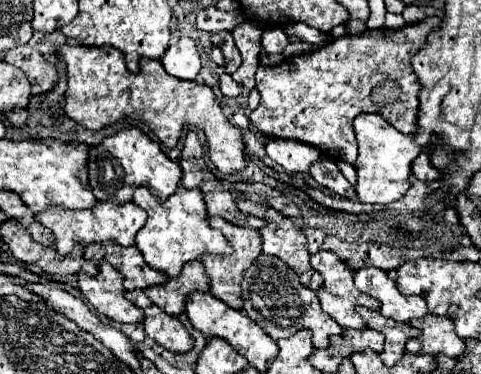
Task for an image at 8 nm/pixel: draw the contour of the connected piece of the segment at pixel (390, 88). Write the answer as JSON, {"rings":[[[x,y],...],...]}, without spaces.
{"rings":[[[432,16],[432,18],[426,18],[418,24],[408,24],[400,30],[390,30],[390,28],[378,28],[378,30],[366,30],[362,34],[356,34],[356,36],[342,36],[342,38],[334,38],[332,42],[312,50],[312,52],[306,52],[306,54],[296,54],[296,56],[290,56],[290,58],[284,58],[282,64],[276,64],[276,66],[260,66],[256,70],[256,90],[260,92],[260,106],[250,114],[250,122],[256,130],[260,130],[262,134],[266,136],[272,136],[272,138],[292,138],[292,140],[300,140],[300,142],[306,142],[310,146],[318,146],[320,152],[332,160],[344,160],[348,164],[354,164],[356,162],[356,154],[358,154],[358,146],[356,146],[356,138],[354,138],[354,130],[352,130],[352,118],[360,112],[376,112],[376,114],[382,114],[396,130],[400,130],[402,134],[414,134],[416,132],[416,114],[418,114],[418,92],[420,92],[420,82],[418,82],[418,76],[414,74],[412,66],[410,66],[410,58],[426,44],[426,38],[430,32],[438,30],[440,26],[440,18]]]}

